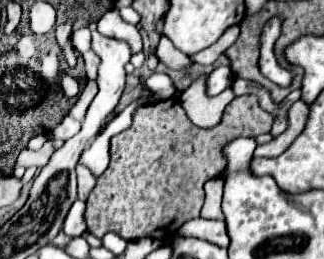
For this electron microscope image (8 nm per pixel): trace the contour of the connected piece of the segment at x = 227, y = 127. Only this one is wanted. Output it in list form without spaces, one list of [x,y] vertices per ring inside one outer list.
[[[256,96],[234,98],[214,128],[192,126],[178,102],[168,106],[154,102],[138,108],[132,126],[110,140],[110,166],[86,202],[88,232],[96,238],[108,232],[116,232],[124,240],[172,238],[184,222],[200,216],[204,182],[224,174],[222,146],[238,136],[266,134],[270,126],[272,116],[258,108]]]

